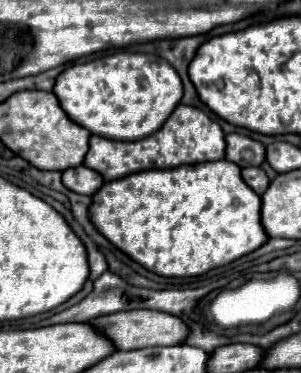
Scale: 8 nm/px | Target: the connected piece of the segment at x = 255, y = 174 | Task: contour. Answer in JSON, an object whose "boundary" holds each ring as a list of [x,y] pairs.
{"boundary":[[[246,167],[246,169],[242,169],[242,179],[246,181],[246,185],[248,187],[252,187],[258,195],[262,195],[264,191],[266,191],[266,187],[268,187],[268,177],[266,177],[266,173],[260,169],[260,167]]]}

